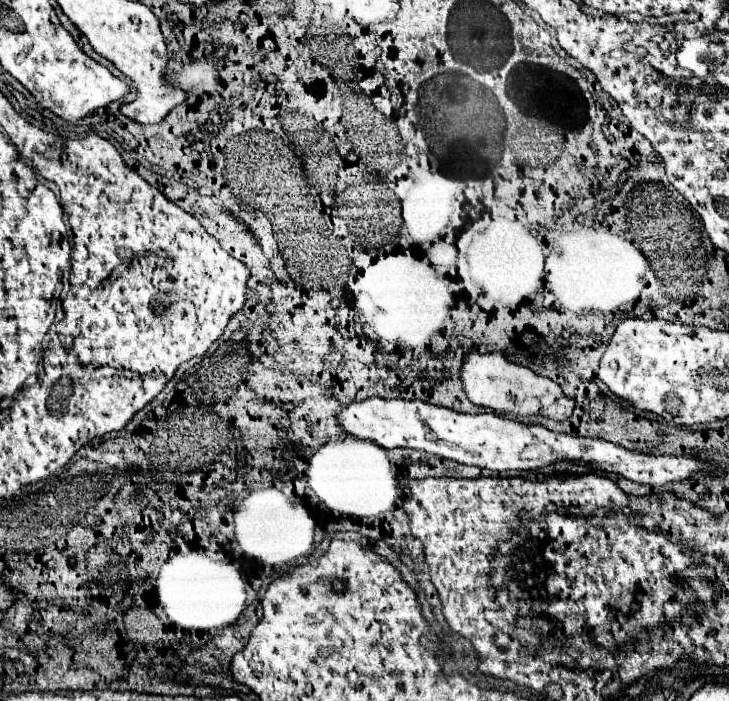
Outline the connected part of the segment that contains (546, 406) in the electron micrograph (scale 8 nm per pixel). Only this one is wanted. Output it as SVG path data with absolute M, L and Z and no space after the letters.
M471 351L461 365L461 383L467 399L473 405L489 407L499 415L505 413L543 415L555 421L563 421L573 411L573 401L563 395L561 387L555 381L533 373L529 367L509 361L501 351L493 353Z

